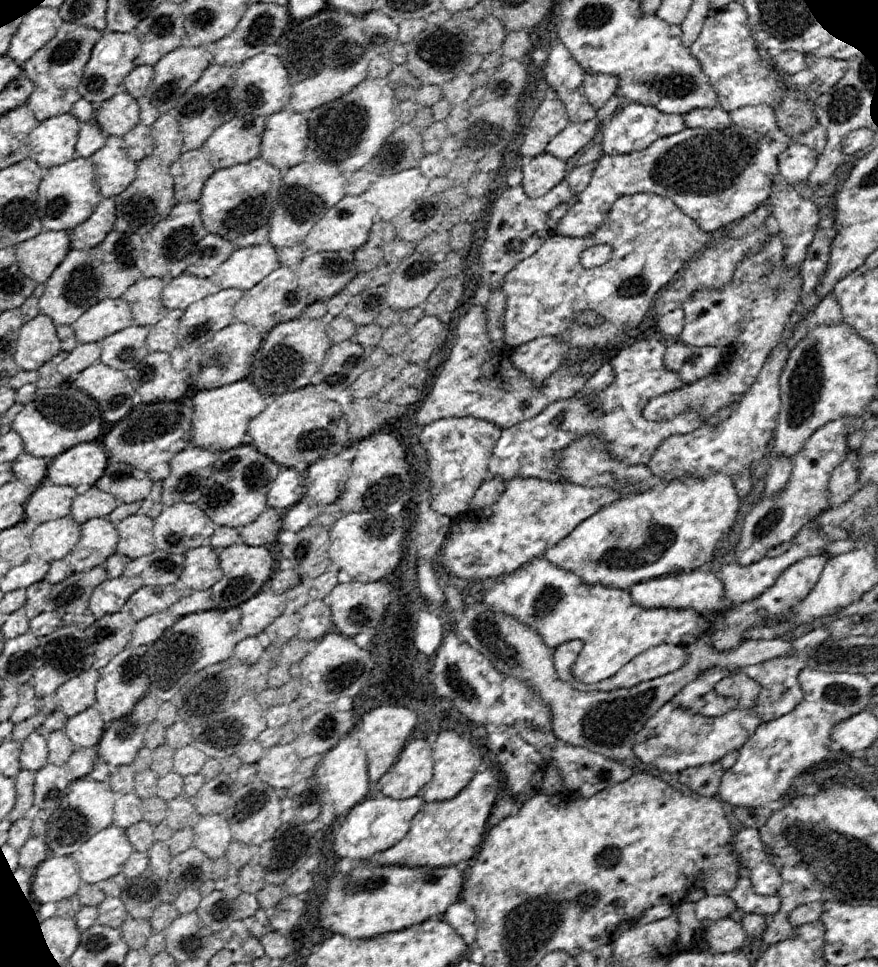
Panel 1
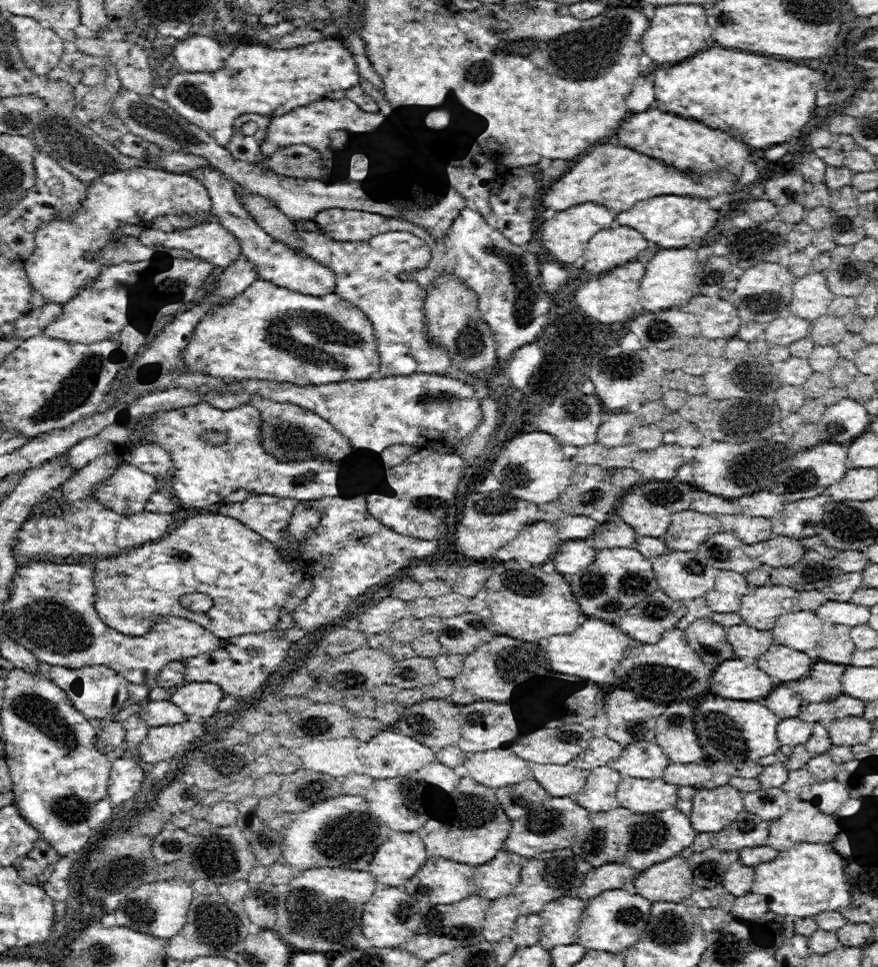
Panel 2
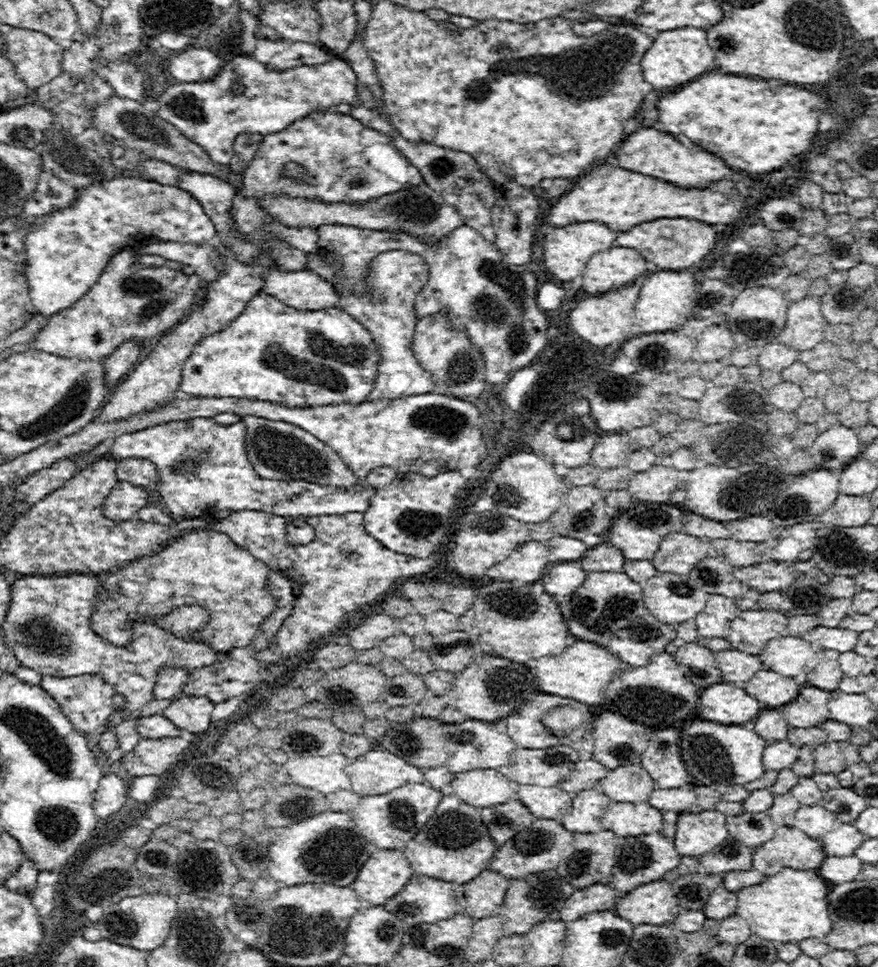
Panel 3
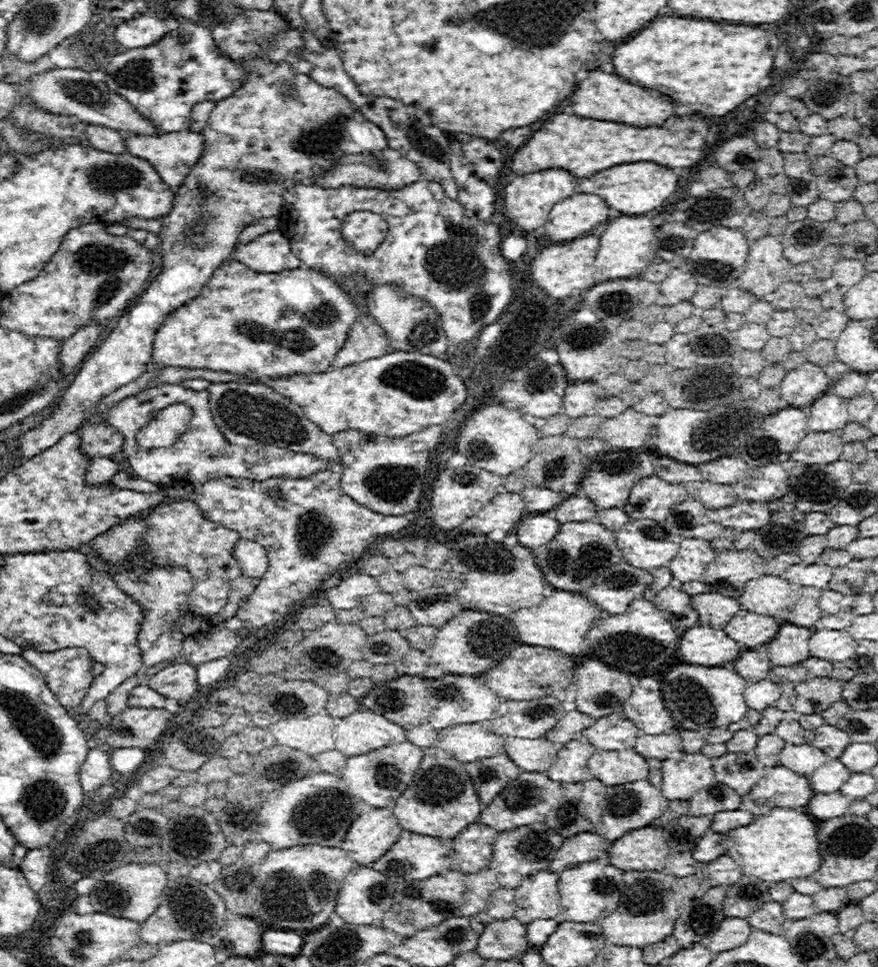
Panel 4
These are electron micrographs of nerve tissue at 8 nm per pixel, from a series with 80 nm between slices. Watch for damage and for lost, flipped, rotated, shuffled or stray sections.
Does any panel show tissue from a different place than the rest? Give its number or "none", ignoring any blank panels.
none

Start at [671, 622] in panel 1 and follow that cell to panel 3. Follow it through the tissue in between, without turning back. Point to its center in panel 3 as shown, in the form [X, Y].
[387, 308]

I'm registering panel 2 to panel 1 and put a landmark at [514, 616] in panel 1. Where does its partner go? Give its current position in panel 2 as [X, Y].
[441, 331]

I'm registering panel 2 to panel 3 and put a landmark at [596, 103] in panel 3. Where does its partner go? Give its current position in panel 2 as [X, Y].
[597, 81]

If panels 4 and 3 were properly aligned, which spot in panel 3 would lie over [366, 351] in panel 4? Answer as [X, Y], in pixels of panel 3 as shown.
[400, 392]

